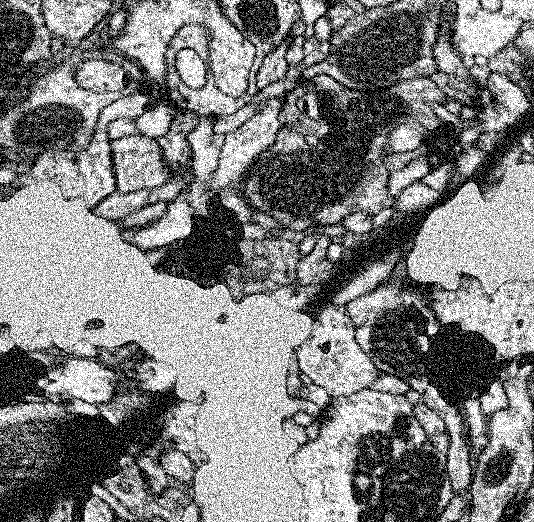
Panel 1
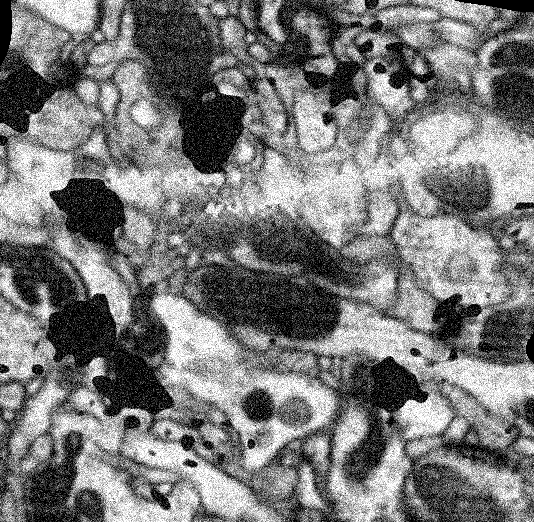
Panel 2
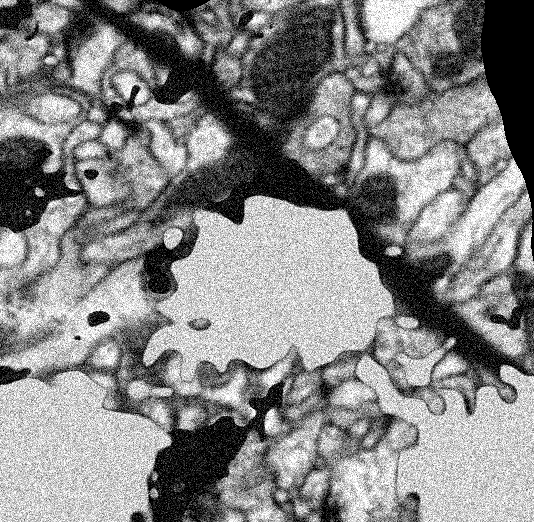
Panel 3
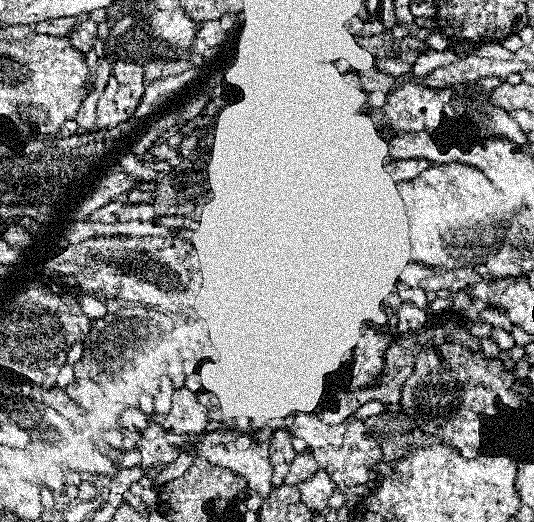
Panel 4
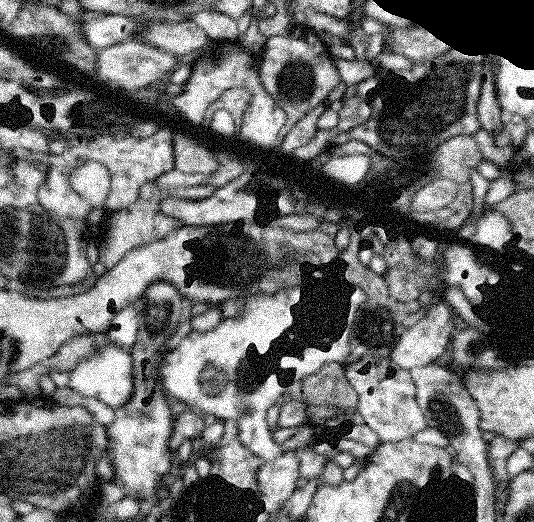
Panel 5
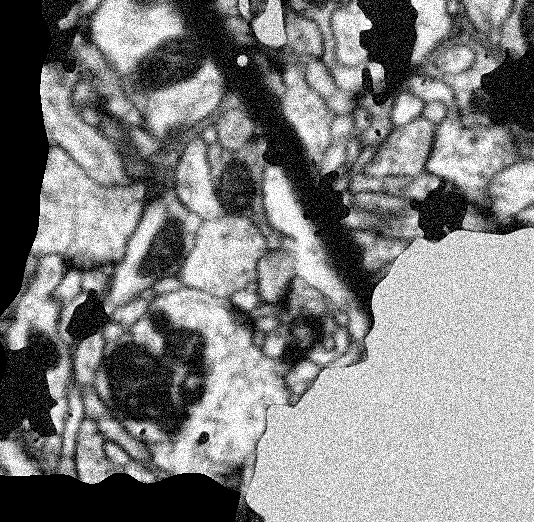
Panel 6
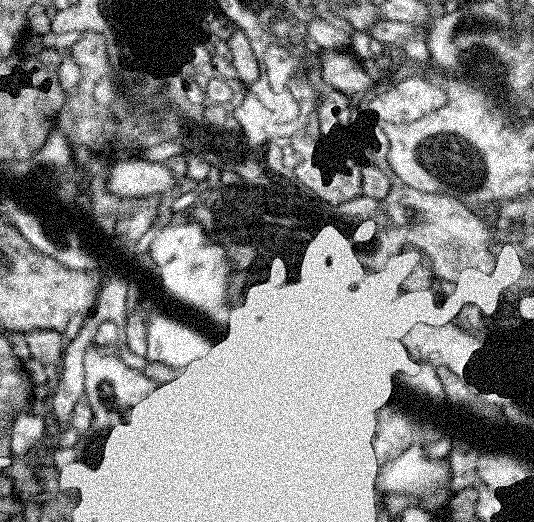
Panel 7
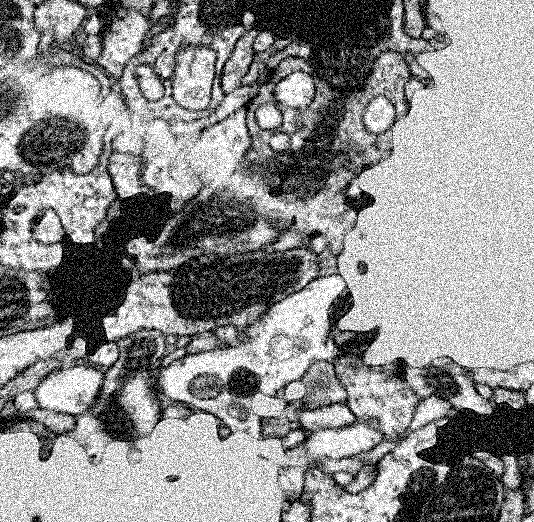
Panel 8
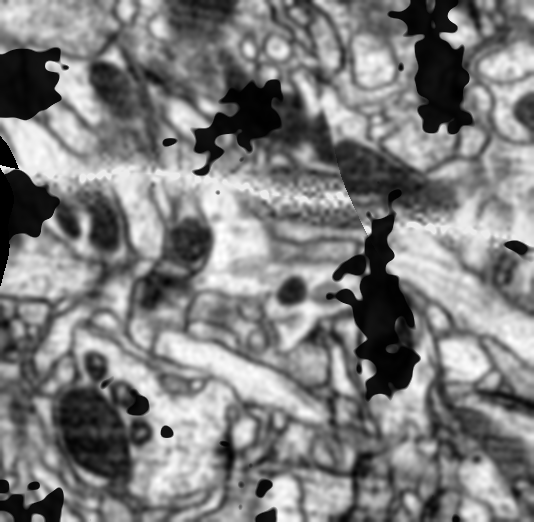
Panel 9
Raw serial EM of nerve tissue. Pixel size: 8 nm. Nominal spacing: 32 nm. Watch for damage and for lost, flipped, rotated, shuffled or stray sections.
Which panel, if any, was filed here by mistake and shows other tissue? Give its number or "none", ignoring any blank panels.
4

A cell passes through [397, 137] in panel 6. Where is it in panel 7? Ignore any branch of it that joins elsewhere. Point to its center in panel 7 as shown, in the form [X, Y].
[375, 184]

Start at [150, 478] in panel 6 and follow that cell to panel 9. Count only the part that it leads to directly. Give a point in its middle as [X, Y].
[93, 518]

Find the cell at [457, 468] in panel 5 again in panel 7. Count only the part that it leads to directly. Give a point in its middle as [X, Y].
[81, 418]

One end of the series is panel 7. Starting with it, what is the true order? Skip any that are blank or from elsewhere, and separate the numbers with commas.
7, 9, 2, 8, 3, 5, 1, 6

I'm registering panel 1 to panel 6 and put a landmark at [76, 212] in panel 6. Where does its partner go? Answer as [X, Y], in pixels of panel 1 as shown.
[514, 309]

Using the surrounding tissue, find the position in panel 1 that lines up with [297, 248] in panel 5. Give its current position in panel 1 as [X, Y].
[262, 256]

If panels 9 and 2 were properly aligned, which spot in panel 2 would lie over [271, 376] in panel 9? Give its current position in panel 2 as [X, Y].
[236, 489]

